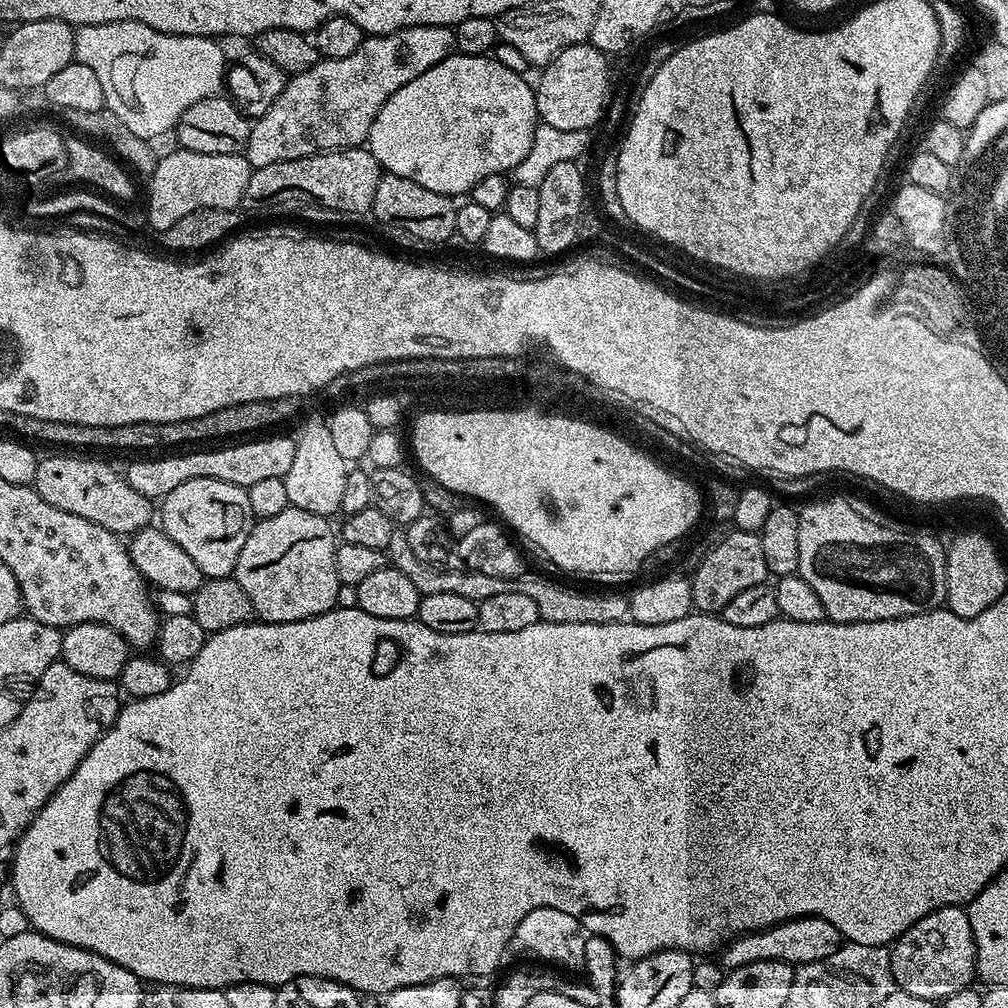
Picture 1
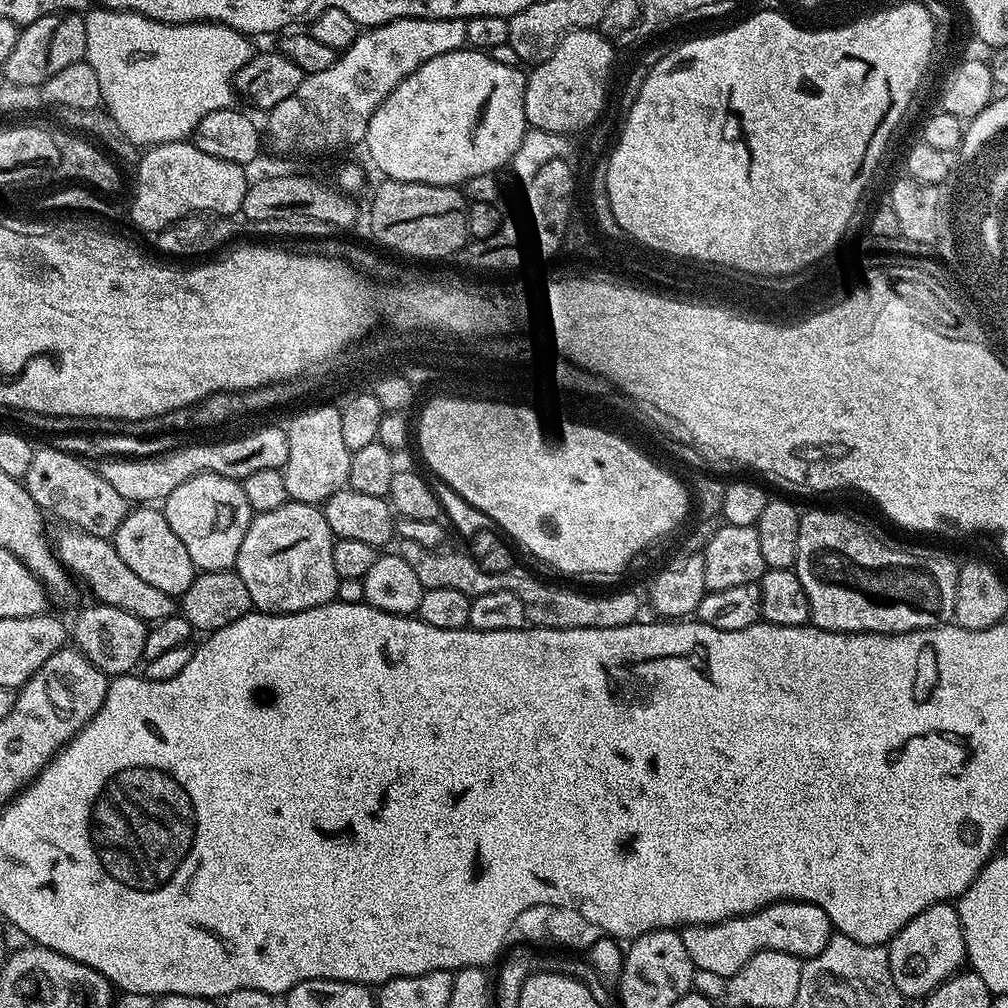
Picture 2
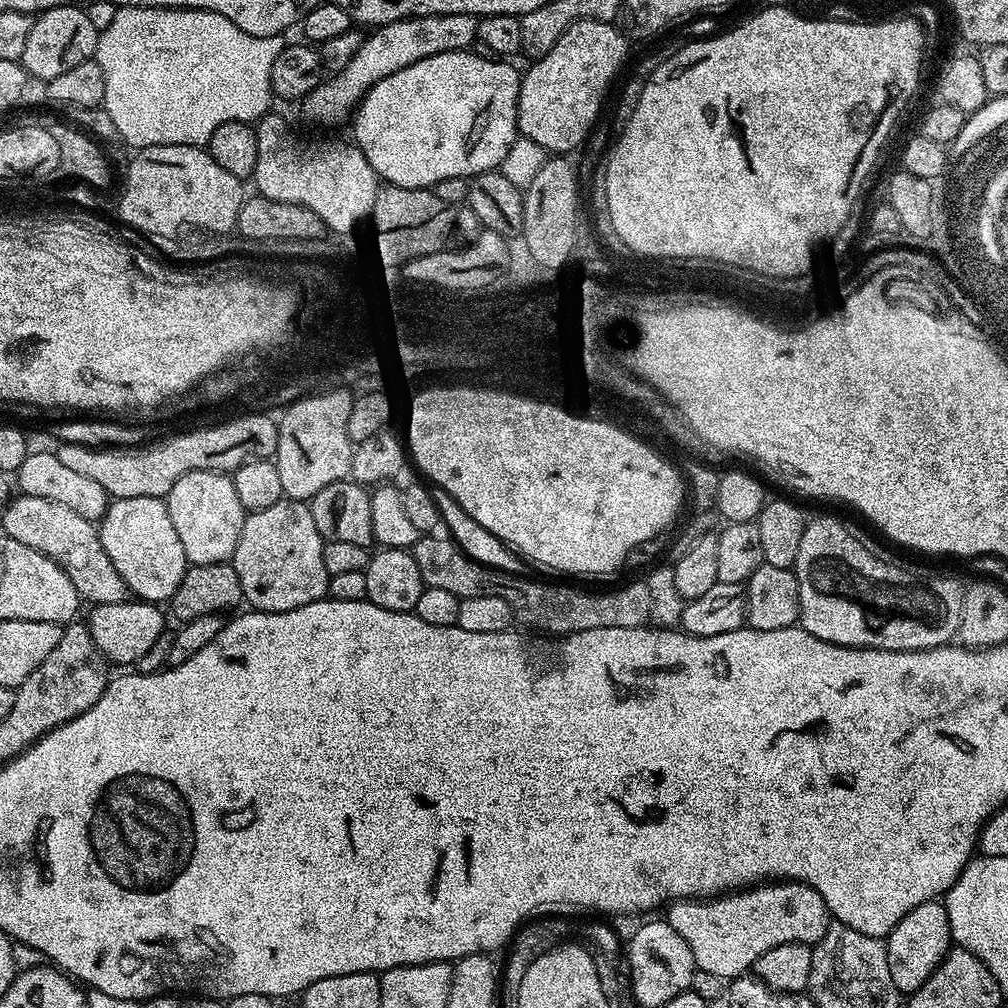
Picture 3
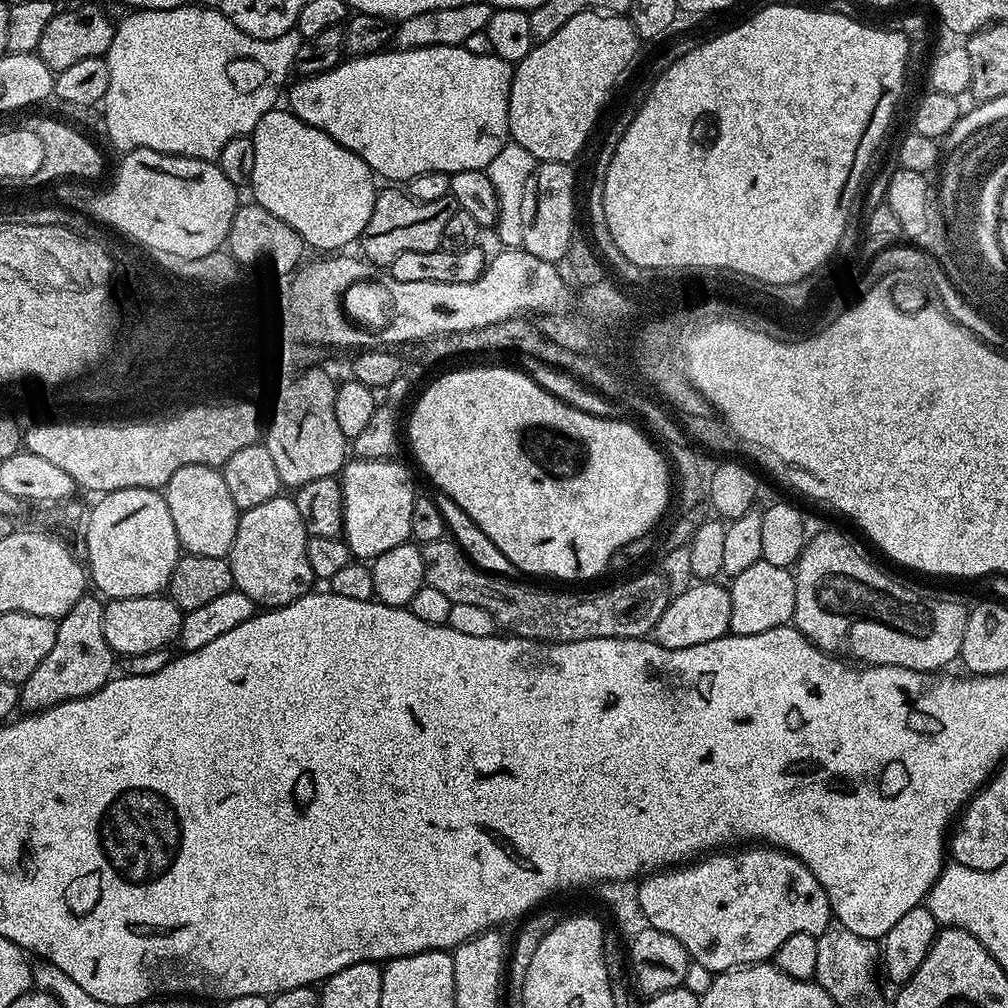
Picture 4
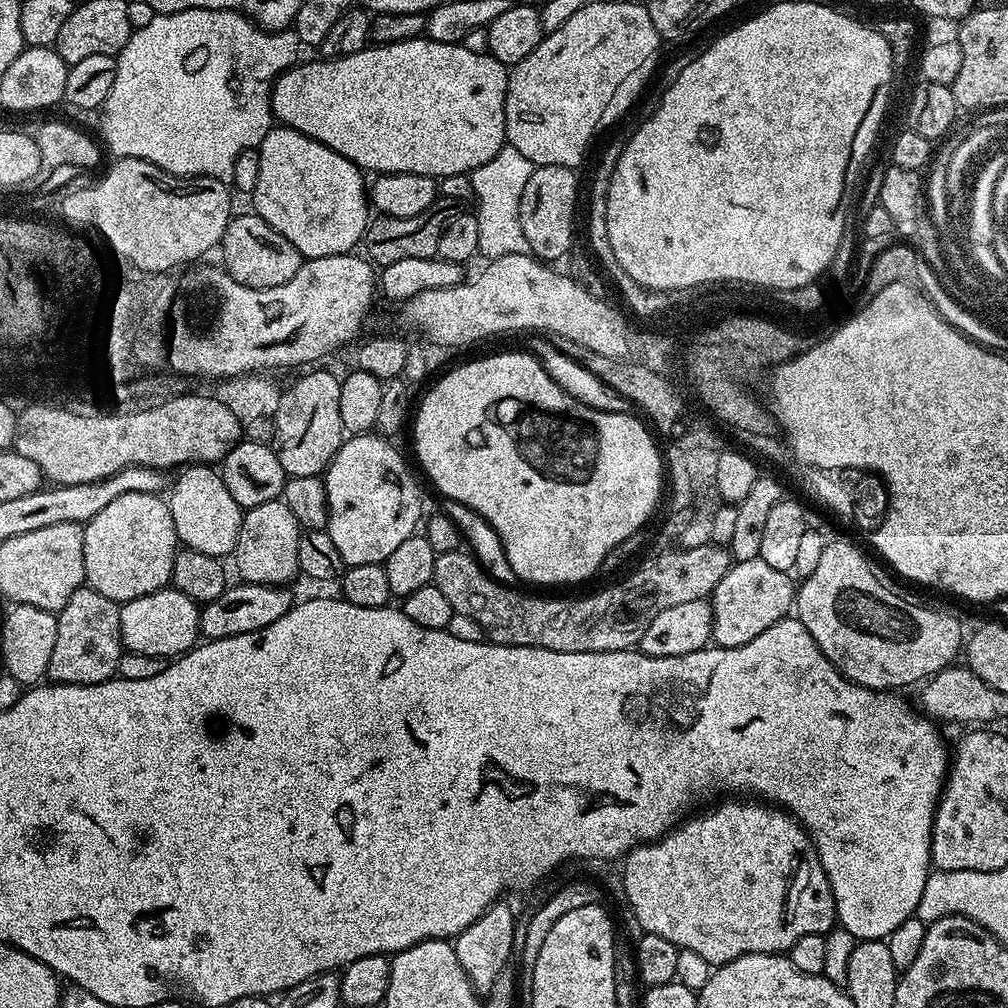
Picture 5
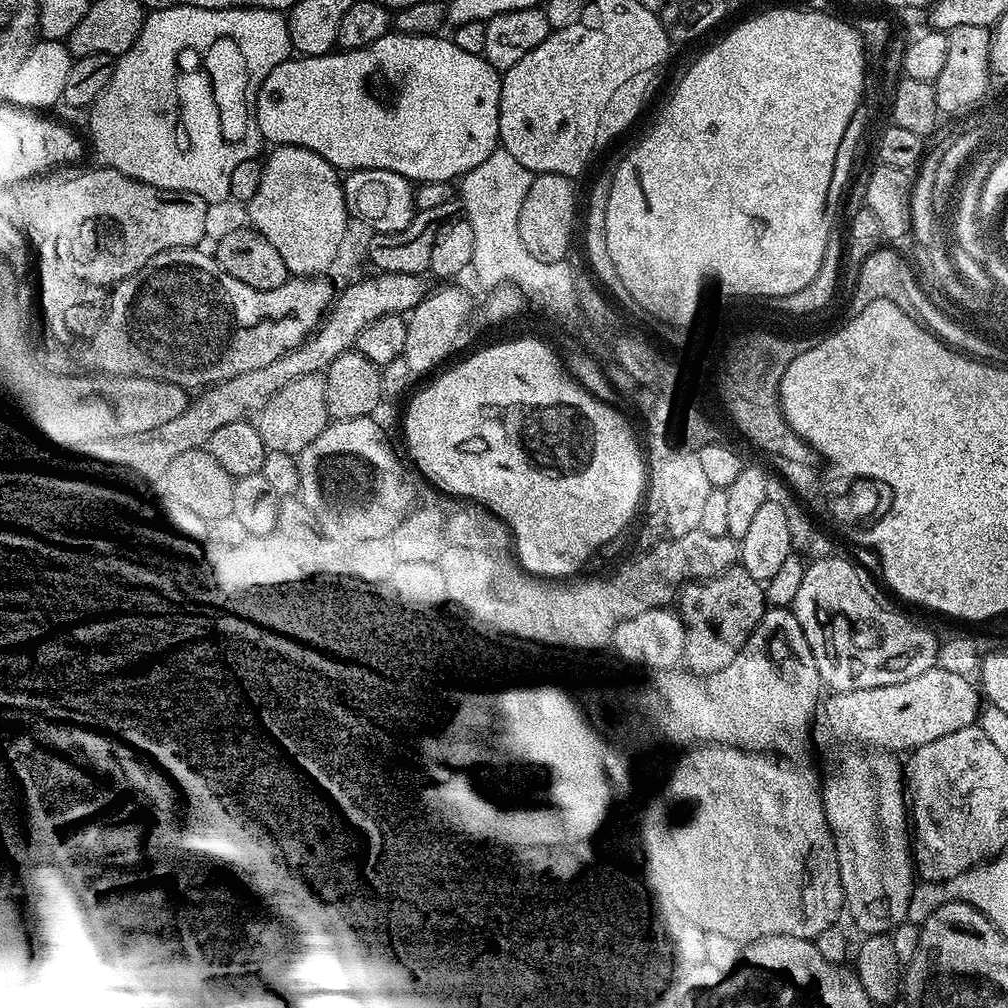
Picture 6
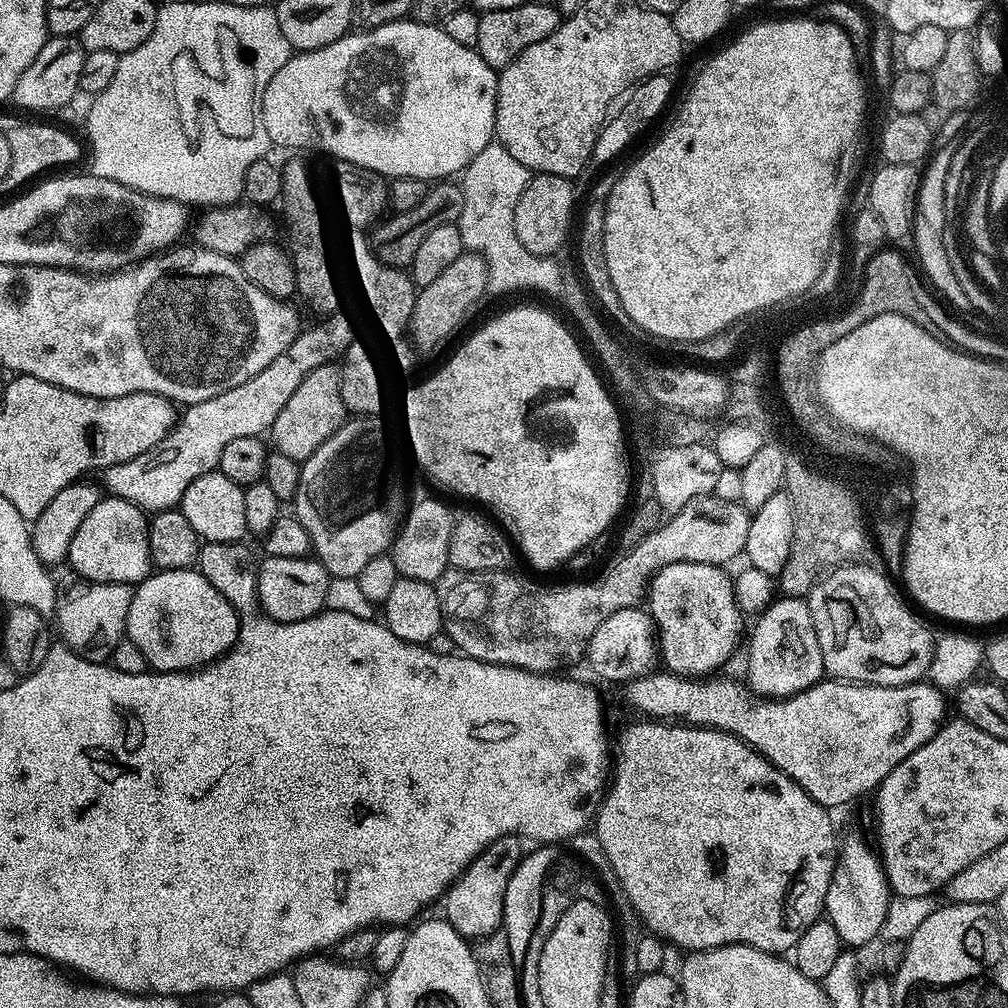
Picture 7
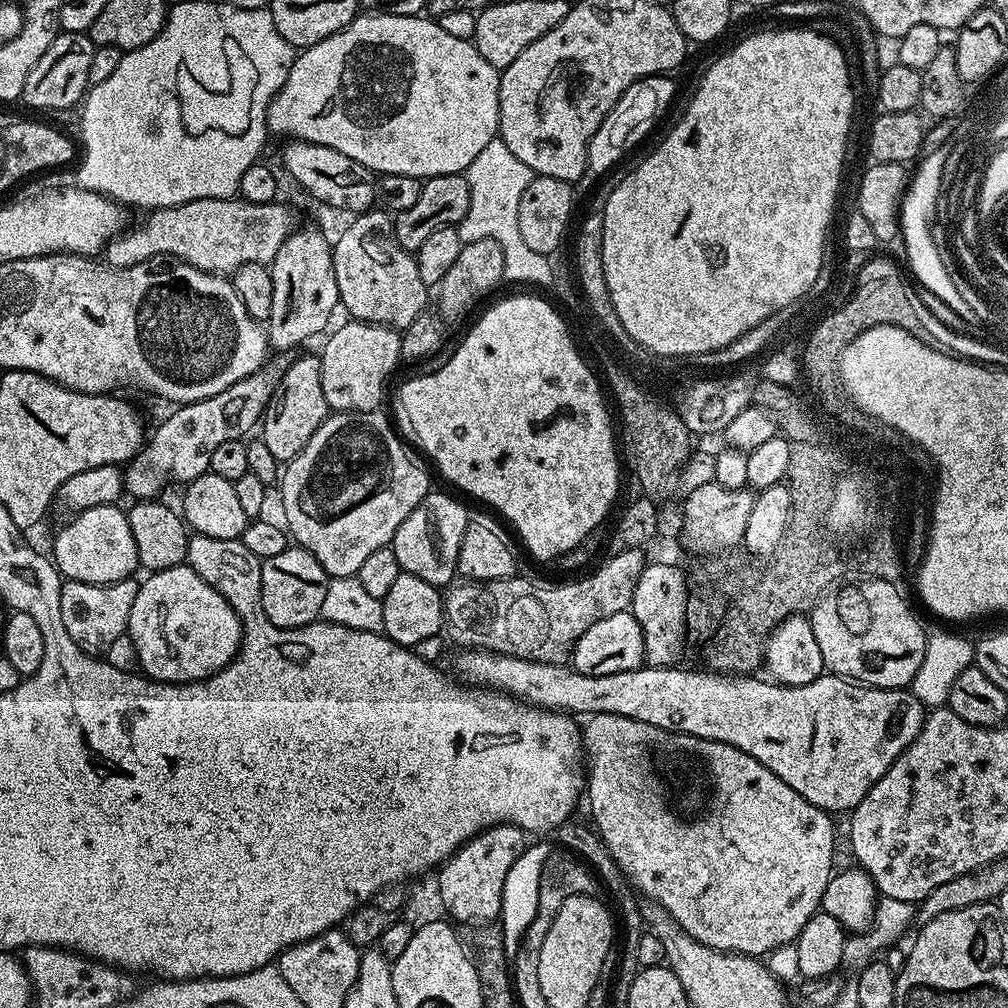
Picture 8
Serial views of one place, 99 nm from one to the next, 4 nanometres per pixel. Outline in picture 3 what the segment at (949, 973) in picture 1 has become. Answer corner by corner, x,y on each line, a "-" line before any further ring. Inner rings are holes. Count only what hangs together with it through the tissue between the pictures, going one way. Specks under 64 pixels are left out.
939,899
922,902
922,906
914,906
894,926
894,930
886,937
891,977
894,986
901,994
911,994
930,978
933,970
944,961
953,947
950,918
946,914
943,903

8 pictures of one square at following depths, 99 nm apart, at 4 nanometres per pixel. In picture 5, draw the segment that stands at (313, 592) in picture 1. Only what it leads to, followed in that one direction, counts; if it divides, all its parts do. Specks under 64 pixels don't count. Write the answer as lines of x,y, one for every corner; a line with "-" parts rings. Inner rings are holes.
283,499
262,502
262,506
254,506
243,513
236,534
236,568
240,571
239,579
249,584
274,584
277,586
291,585
297,576
301,575
300,559
300,537
302,529
298,518
290,510
290,506
284,504

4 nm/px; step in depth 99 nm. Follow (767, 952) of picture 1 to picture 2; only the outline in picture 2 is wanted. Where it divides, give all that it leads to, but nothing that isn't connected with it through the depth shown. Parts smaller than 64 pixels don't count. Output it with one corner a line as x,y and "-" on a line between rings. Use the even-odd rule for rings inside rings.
782,900
779,904
767,904
748,916
736,916
733,920
684,926
679,933
682,946
686,946
686,954
690,954
692,959
693,969
700,971
701,968
712,976
727,978
738,974
754,954
766,950
778,950
801,958
821,954
834,935
834,929
822,906
801,900

